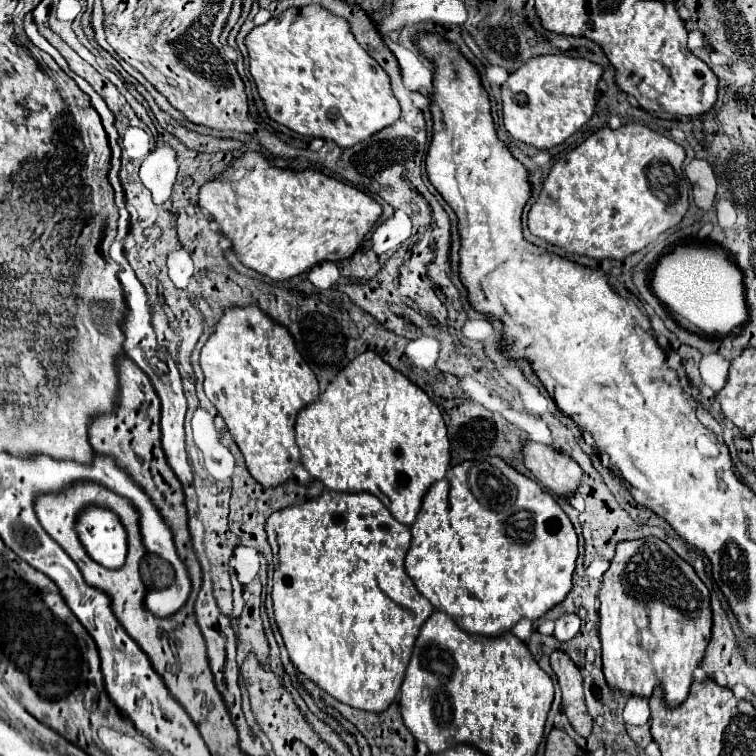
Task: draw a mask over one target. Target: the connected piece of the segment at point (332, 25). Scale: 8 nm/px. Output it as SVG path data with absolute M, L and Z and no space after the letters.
M318 4L288 8L280 16L270 18L266 24L252 28L252 32L246 36L246 48L250 54L250 74L270 118L302 136L332 140L346 148L370 138L398 120L396 108L400 106L390 90L388 74L356 42L354 34L350 32L350 24Z

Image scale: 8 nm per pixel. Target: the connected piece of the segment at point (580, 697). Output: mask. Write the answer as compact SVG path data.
M552 652L550 666L558 678L560 690L562 690L562 708L568 716L572 728L588 738L592 734L592 718L584 704L584 692L582 692L582 674L574 666L574 662L564 652Z

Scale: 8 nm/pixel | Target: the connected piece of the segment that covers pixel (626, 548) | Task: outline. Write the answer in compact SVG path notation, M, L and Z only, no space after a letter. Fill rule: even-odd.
M642 538L620 542L604 574L600 590L600 642L602 642L602 672L612 690L628 692L640 698L650 698L656 688L662 688L668 706L680 706L690 690L692 672L700 664L712 634L710 592L696 576L694 568L682 560L660 538Z

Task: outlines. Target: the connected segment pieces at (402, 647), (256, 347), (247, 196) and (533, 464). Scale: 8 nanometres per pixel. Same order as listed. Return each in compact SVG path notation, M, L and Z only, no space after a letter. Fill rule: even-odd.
M326 490L320 498L310 498L308 502L300 504L300 506L292 506L292 508L284 508L280 512L274 512L268 518L266 524L266 532L268 532L268 542L272 542L274 552L278 556L278 564L274 568L274 586L272 586L272 600L274 600L274 616L276 616L276 624L278 630L282 634L282 640L286 644L286 650L290 654L292 664L308 678L312 680L320 690L324 690L326 694L330 694L332 698L336 698L342 704L348 704L356 710L366 710L366 712L384 712L398 696L398 690L402 686L404 680L404 672L406 666L410 662L412 656L412 648L416 642L416 636L422 628L422 624L428 620L428 616L434 612L432 604L428 604L428 600L424 596L418 594L416 586L412 586L410 576L404 570L404 558L408 554L410 548L410 528L400 524L390 512L388 508L384 508L384 504L380 504L380 500L376 500L376 496L372 496L370 492L358 492L358 494L344 494L344 492L332 492Z
M256 306L228 308L228 310L224 310L224 314L222 314L220 320L218 320L218 324L214 326L214 334L208 338L208 342L206 342L204 348L202 348L200 366L202 366L202 370L204 370L204 392L206 392L208 400L218 408L220 416L224 418L224 422L226 422L226 426L228 426L228 430L230 430L230 434L232 434L232 438L234 438L234 442L238 444L238 448L240 448L240 452L242 452L242 456L244 456L244 460L246 460L248 472L250 472L264 488L274 488L274 486L280 486L280 484L284 484L286 480L294 478L294 468L300 466L300 450L298 450L298 444L296 444L296 440L294 440L294 422L296 422L298 412L300 412L304 406L308 406L308 404L312 404L312 402L318 400L320 390L318 390L318 380L316 380L314 372L308 368L308 364L304 362L304 358L302 358L300 352L296 350L296 344L294 344L294 338L290 336L290 332L288 332L284 326L274 324L274 322L272 322L260 308L256 308Z
M246 152L238 156L224 172L200 188L200 208L220 224L220 230L232 242L236 258L274 280L290 280L302 272L308 272L314 264L324 260L338 262L350 258L372 224L380 218L382 206L364 192L324 176L320 170L286 170L272 166L260 152Z
M524 440L522 456L524 456L524 466L548 490L566 496L580 486L582 468L564 452L534 440Z

